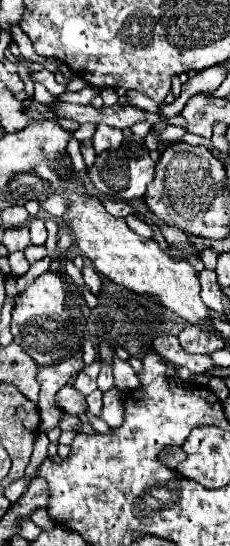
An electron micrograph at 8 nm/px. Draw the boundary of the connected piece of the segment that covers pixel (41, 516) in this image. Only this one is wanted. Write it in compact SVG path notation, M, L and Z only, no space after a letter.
M38 508L30 518L32 518L32 522L34 522L36 526L40 526L42 530L54 530L54 528L56 528L56 522L48 518L48 512L46 512L44 508Z

